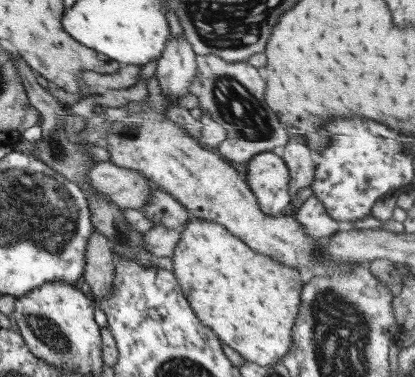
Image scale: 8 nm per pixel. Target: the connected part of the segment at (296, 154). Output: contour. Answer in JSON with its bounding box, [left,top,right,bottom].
[272,134,315,198]

